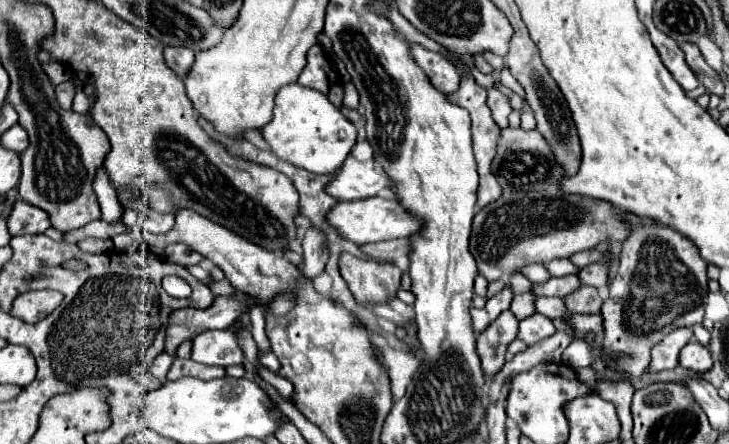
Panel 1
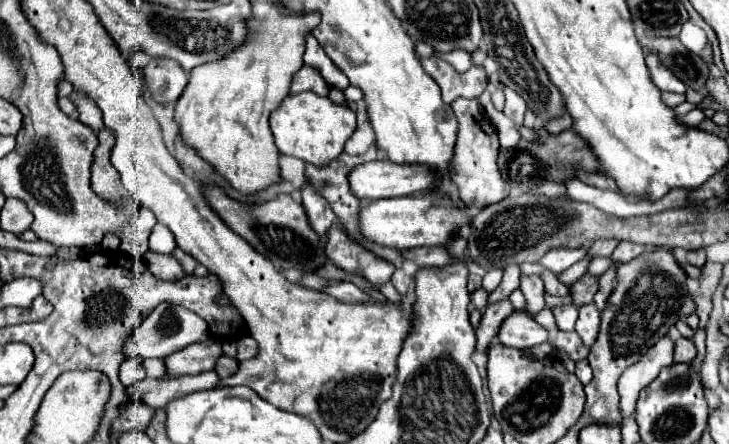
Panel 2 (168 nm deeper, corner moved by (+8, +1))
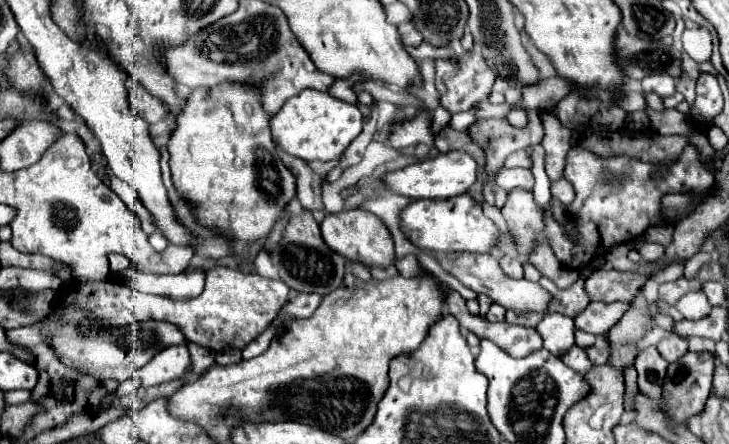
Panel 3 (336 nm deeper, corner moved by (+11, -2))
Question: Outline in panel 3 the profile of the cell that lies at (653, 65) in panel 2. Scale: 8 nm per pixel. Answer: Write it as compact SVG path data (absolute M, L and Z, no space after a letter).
M652 75L642 79L642 89L644 93L656 93L660 97L670 97L676 93L674 79L668 75Z

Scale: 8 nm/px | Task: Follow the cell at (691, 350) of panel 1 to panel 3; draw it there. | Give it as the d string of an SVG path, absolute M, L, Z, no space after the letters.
M676 333L668 335L666 339L662 339L656 347L658 347L660 355L662 355L668 363L678 361L680 357L684 357L684 353L688 353L688 343L686 343L686 339L684 339L684 337L676 337Z

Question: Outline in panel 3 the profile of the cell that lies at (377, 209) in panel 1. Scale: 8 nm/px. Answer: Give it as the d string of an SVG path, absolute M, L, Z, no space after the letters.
M468 195L450 199L416 199L400 211L400 229L418 249L432 253L490 253L498 241L498 227L484 215L482 205Z

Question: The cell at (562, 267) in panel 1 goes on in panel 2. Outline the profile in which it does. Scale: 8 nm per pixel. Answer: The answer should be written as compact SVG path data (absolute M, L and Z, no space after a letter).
M609 257L593 258L588 266L587 273L593 276L598 276L603 274L612 266L618 268L619 264L614 264Z

